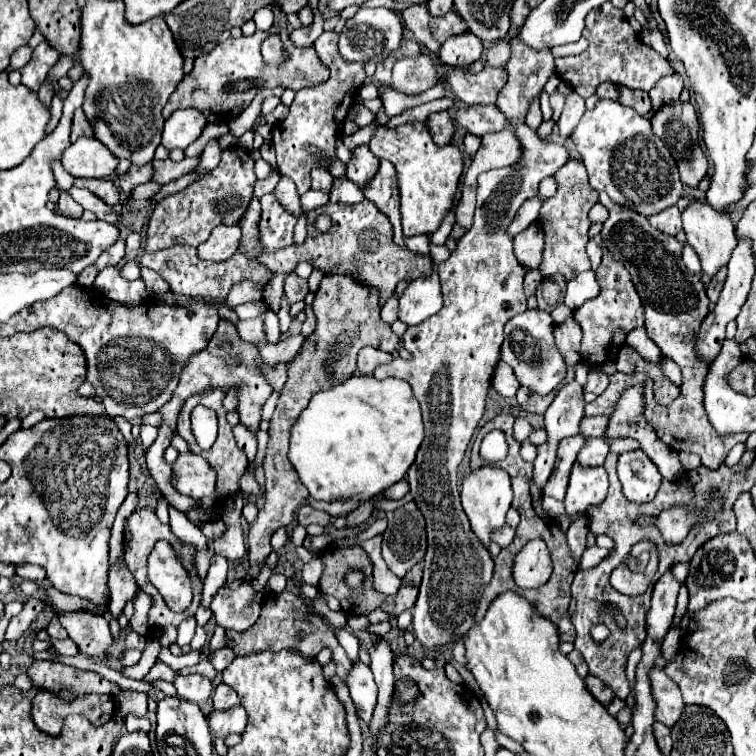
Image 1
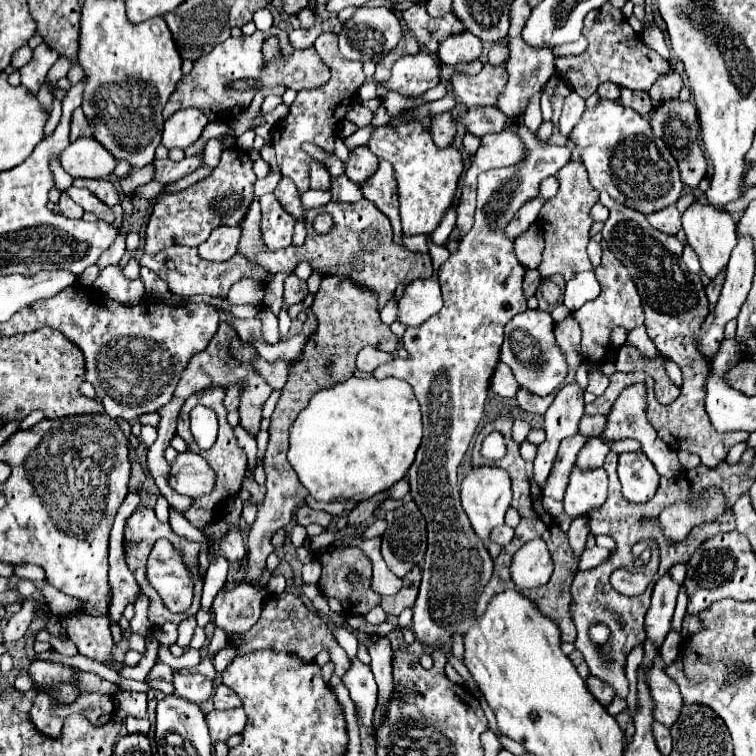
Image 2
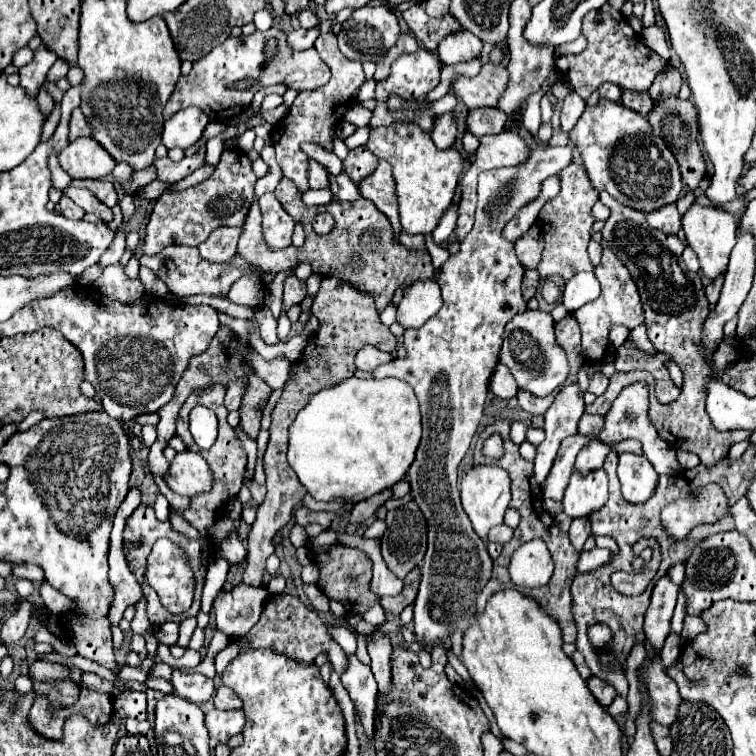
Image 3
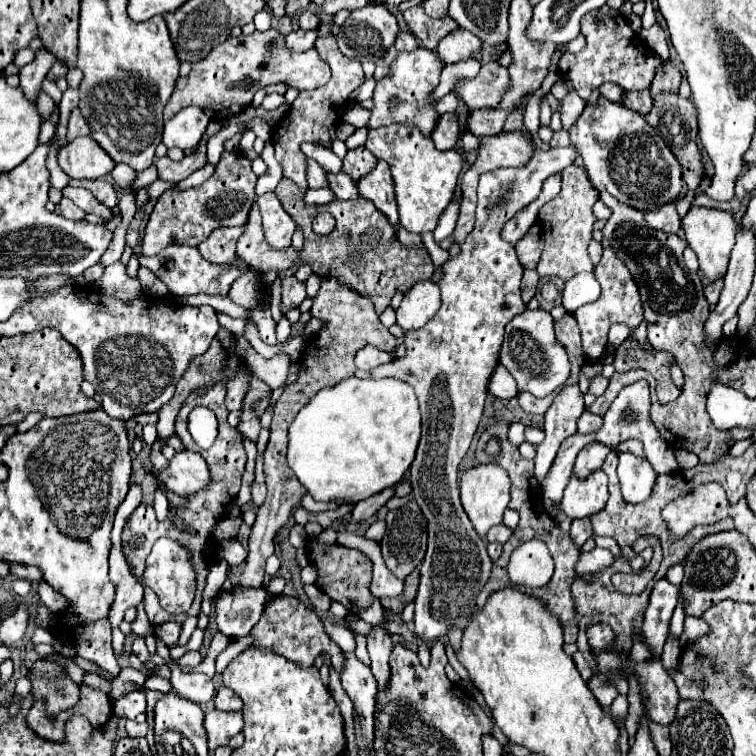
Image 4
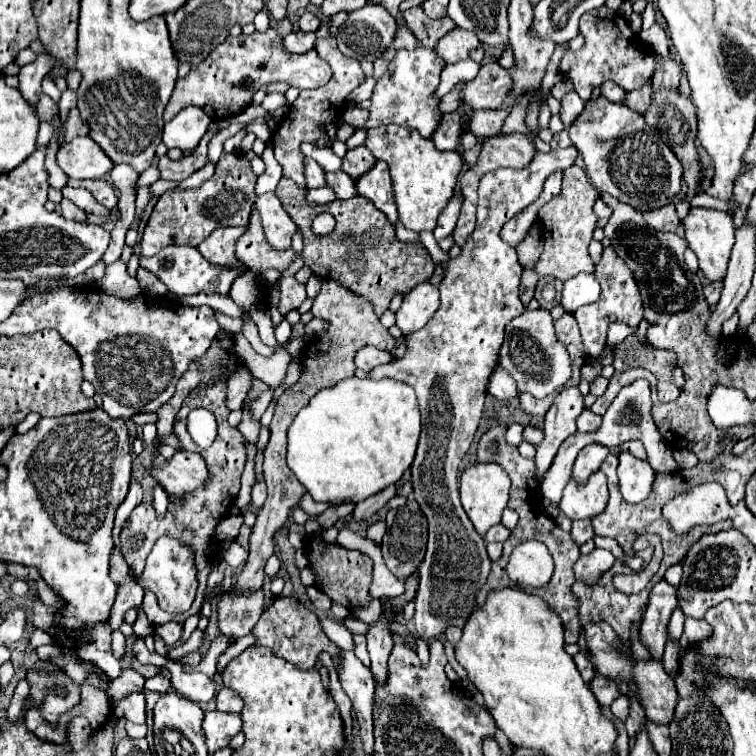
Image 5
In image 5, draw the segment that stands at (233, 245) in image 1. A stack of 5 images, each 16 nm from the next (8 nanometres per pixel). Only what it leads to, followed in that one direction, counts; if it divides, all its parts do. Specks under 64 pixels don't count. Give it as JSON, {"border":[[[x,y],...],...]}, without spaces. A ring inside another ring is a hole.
{"border":[[[216,228],[216,232],[212,232],[198,246],[198,250],[212,264],[232,266],[232,264],[236,264],[234,246],[236,246],[238,238],[244,234],[244,230],[246,228]]]}

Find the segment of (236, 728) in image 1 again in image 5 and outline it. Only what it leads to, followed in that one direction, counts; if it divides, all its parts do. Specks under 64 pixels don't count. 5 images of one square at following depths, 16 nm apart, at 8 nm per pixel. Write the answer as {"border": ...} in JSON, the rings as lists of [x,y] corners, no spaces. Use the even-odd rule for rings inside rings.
{"border":[[[220,710],[206,712],[204,716],[204,732],[206,732],[206,746],[208,752],[214,754],[218,748],[228,746],[230,738],[242,730],[242,716],[240,714],[224,714]]]}

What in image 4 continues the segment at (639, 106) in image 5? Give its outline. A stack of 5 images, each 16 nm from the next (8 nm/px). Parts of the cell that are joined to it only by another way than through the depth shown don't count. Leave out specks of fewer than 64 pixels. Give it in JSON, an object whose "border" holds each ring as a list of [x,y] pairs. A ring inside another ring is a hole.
{"border":[[[630,90],[624,92],[622,104],[628,106],[628,108],[632,108],[632,110],[636,110],[636,112],[642,114],[642,116],[646,116],[646,112],[652,108],[652,102],[644,100],[644,92],[640,94],[640,92],[630,92]]]}

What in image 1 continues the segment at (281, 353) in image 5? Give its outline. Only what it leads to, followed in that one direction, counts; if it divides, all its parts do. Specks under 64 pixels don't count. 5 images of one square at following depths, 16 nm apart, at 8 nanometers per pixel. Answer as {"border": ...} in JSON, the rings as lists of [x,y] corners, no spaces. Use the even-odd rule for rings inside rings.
{"border":[[[279,363],[276,368],[270,368],[268,364],[262,364],[262,372],[266,374],[266,380],[272,384],[274,391],[280,392],[284,387],[284,382],[286,382],[286,363]]]}

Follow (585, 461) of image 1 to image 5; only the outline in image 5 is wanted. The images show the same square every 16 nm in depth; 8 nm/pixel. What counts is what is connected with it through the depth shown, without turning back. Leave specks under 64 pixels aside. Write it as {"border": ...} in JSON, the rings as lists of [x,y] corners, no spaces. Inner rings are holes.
{"border":[[[590,444],[590,446],[582,448],[576,462],[574,462],[572,478],[576,478],[578,482],[586,482],[588,476],[600,468],[600,464],[608,456],[608,452],[610,450],[606,446],[602,446],[602,444]]]}

